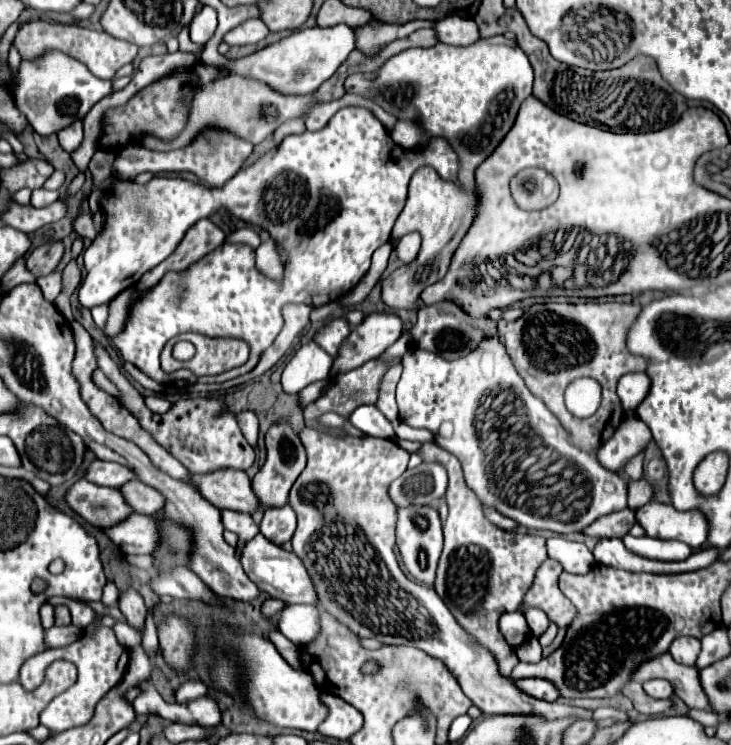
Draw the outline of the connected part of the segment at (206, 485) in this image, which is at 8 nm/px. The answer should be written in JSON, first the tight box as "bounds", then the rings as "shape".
{"bounds":[193,473,261,515],"shape":[[[209,473],[209,477],[193,477],[193,481],[201,485],[201,493],[205,493],[205,499],[217,505],[217,509],[233,509],[249,515],[261,509],[261,501],[253,491],[247,473]]]}

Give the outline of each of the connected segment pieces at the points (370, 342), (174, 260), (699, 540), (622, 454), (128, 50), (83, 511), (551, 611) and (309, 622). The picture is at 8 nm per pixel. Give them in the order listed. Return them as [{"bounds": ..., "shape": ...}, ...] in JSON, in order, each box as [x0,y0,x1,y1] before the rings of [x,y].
[{"bounds":[331,313,403,375],"shape":[[[371,313],[365,321],[353,329],[349,341],[341,347],[341,357],[335,359],[331,375],[341,369],[353,369],[367,359],[379,357],[391,347],[403,333],[403,319],[397,313]]]},{"bounds":[139,223,225,289],"shape":[[[195,223],[185,233],[179,247],[165,261],[161,261],[157,267],[153,267],[151,271],[147,271],[141,277],[139,289],[153,287],[165,271],[177,271],[177,273],[187,271],[193,263],[197,263],[199,259],[203,259],[205,255],[215,251],[219,245],[223,245],[223,241],[225,241],[225,233],[217,225],[213,225],[213,223]]]},{"bounds":[635,501,709,549],"shape":[[[651,501],[641,509],[637,509],[635,517],[649,537],[683,541],[693,549],[701,549],[707,545],[709,521],[705,519],[703,511],[693,509],[693,511],[681,513],[673,509],[673,505]]]},{"bounds":[599,413,651,473],"shape":[[[629,413],[625,415],[615,435],[599,447],[599,461],[605,469],[619,473],[633,457],[645,453],[651,441],[651,429],[647,429],[639,417]]]},{"bounds":[13,21,139,79],"shape":[[[29,21],[29,23],[21,25],[21,29],[15,35],[13,45],[19,51],[23,61],[35,61],[35,59],[43,57],[45,51],[61,51],[61,53],[85,63],[87,69],[99,79],[113,79],[117,69],[131,63],[139,51],[137,45],[115,39],[105,31],[95,31],[95,29],[81,27],[81,25],[49,23],[49,21]]]},{"bounds":[67,479,135,529],"shape":[[[81,479],[71,487],[67,503],[85,521],[101,529],[109,529],[135,513],[119,489],[101,487],[87,479]]]},{"bounds":[521,559,575,627],"shape":[[[547,559],[545,565],[541,565],[541,569],[537,571],[533,589],[529,589],[529,593],[525,595],[521,611],[525,609],[525,605],[537,605],[537,607],[545,609],[549,619],[555,621],[559,627],[567,627],[569,621],[573,621],[573,617],[575,617],[575,609],[573,609],[571,601],[565,599],[563,593],[559,591],[559,573],[561,571],[563,571],[563,567],[557,561]]]},{"bounds":[279,605,319,647],"shape":[[[287,605],[279,613],[279,631],[303,647],[319,633],[319,609],[315,605]]]}]

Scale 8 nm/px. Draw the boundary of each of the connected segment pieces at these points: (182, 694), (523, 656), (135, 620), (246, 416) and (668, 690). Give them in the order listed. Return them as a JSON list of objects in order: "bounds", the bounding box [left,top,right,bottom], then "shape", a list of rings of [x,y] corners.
[{"bounds":[177,679,207,703],"shape":[[[189,679],[187,683],[183,683],[179,689],[177,689],[177,703],[183,703],[183,701],[189,701],[189,699],[195,699],[195,697],[201,697],[207,693],[207,687],[205,683],[197,681],[197,679]]]},{"bounds":[515,637,541,663],"shape":[[[531,637],[531,639],[527,639],[519,649],[515,649],[515,653],[517,653],[517,657],[519,657],[521,661],[535,663],[535,661],[541,659],[541,645],[539,645],[539,641],[537,641],[535,637]]]},{"bounds":[119,589,147,631],"shape":[[[125,589],[119,595],[119,609],[125,615],[129,625],[137,625],[137,629],[143,631],[143,621],[147,617],[147,607],[143,603],[143,597],[135,589]]]},{"bounds":[235,411,259,447],"shape":[[[241,411],[235,415],[239,427],[241,427],[241,433],[243,437],[249,441],[251,447],[257,447],[257,433],[259,433],[259,423],[257,423],[257,417],[253,411]]]},{"bounds":[643,679,673,699],"shape":[[[649,679],[643,683],[643,689],[647,695],[657,697],[657,699],[665,699],[665,697],[673,695],[673,685],[665,679]]]}]

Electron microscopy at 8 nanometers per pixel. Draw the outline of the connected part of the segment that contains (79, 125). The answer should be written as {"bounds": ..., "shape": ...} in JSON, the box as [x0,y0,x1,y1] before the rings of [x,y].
{"bounds":[57,121,83,153],"shape":[[[75,121],[73,125],[61,129],[61,133],[57,135],[59,135],[59,143],[63,145],[63,149],[67,153],[73,153],[83,141],[83,121]]]}

